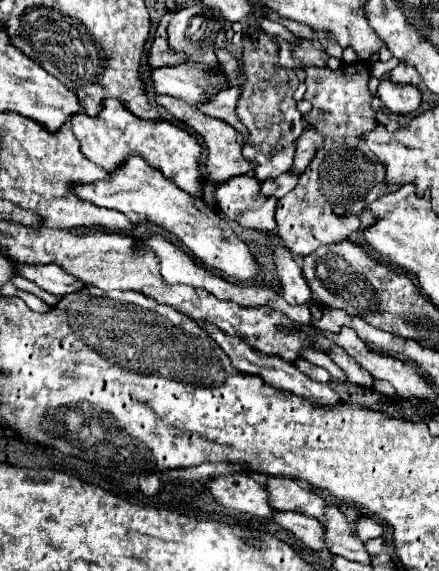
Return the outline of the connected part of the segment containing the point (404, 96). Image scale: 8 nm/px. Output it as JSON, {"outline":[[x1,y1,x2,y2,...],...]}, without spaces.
{"outline":[[387,78,377,88,377,98,393,114,411,114,421,106,421,92,411,84,391,84]]}

